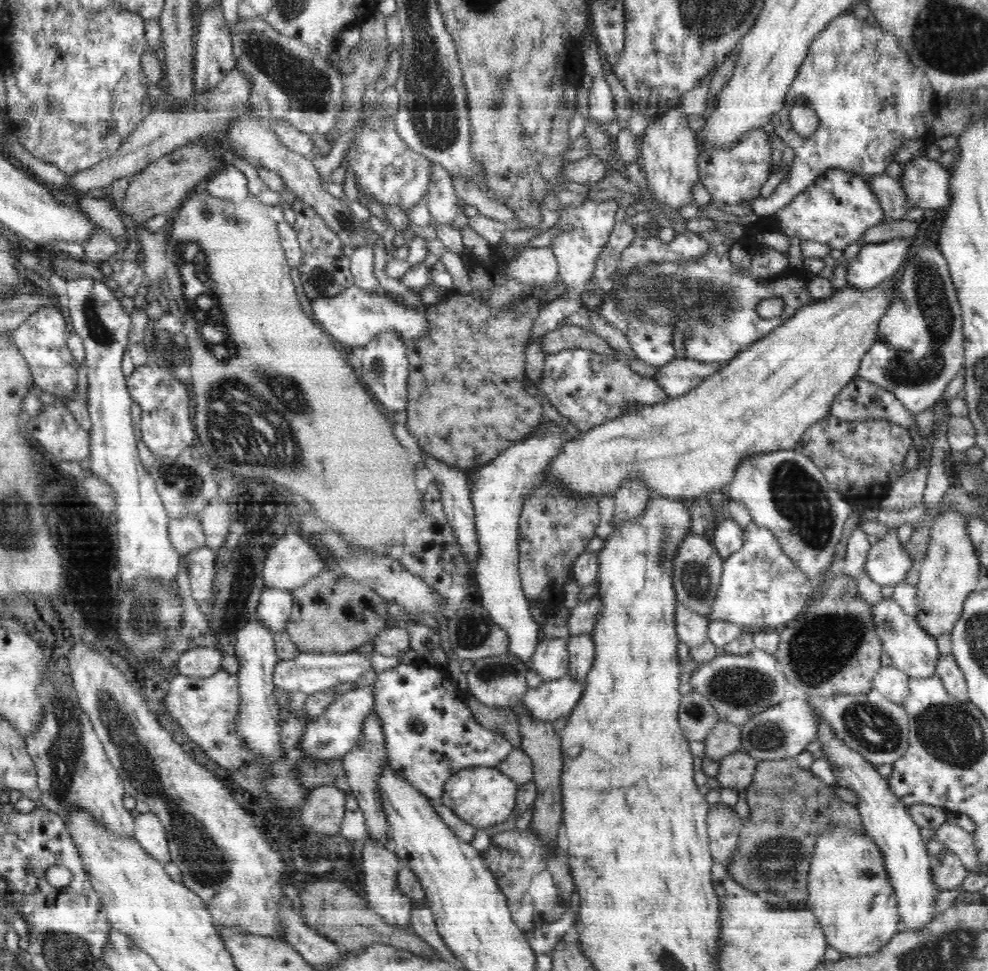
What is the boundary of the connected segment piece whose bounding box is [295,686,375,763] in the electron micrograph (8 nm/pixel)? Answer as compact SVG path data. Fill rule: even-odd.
M372 686L352 688L346 694L338 696L320 716L309 719L304 734L299 740L299 747L295 752L307 754L318 763L343 761L343 756L347 755L361 740L363 722L374 707L375 699Z

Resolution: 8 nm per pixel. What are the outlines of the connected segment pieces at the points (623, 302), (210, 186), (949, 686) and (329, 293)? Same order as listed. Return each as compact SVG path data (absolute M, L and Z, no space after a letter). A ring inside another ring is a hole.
M711 229L699 235L709 244L709 249L704 252L706 256L700 256L698 260L682 260L682 262L662 262L662 264L648 264L642 268L636 268L627 276L614 275L613 299L616 305L622 309L622 313L630 313L636 317L646 317L650 321L670 325L672 330L678 326L686 331L686 356L689 359L704 363L716 363L720 368L741 350L750 346L755 340L761 339L773 328L779 327L782 322L791 316L802 306L814 301L807 292L806 284L812 276L797 268L785 268L772 278L753 279L747 270L735 271L729 261L730 247L735 240L730 240L717 229ZM770 298L781 298L784 301L784 311L781 317L763 318L755 311L755 306L761 301Z
M232 164L207 181L206 191L216 198L225 198L234 203L246 201L250 196L245 175Z
M939 654L939 656L936 662L936 674L942 679L946 691L954 700L970 702L966 679L953 654L946 654L946 656Z
M296 199L291 205L296 215L296 224L294 224L293 228L303 256L297 268L306 297L311 299L311 301L323 297L332 297L355 285L354 277L350 270L351 257L345 256L342 252L344 244L342 244L340 237L326 227L325 221L318 217L316 211L309 204Z

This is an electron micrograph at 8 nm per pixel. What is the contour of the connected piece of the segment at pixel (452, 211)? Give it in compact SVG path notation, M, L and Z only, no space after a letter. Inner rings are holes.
M437 163L431 164L431 182L427 195L428 211L436 223L452 223L458 218L463 206L458 204L450 174Z

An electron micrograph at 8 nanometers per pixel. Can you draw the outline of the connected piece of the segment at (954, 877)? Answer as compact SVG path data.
M936 838L925 844L930 855L932 879L940 892L962 886L969 872L962 864L960 857Z

